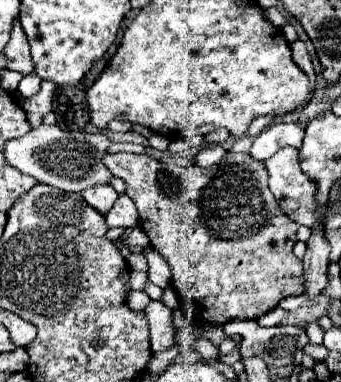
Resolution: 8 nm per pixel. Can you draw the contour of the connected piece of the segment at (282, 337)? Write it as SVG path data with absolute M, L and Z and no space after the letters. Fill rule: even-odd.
M231 320L227 322L225 326L225 334L229 336L235 336L239 334L243 340L241 340L241 360L245 360L247 356L259 356L267 366L287 366L291 364L293 360L293 352L303 348L309 340L307 340L307 334L305 330L297 328L297 326L273 326L273 328L263 328L259 326L255 320Z

